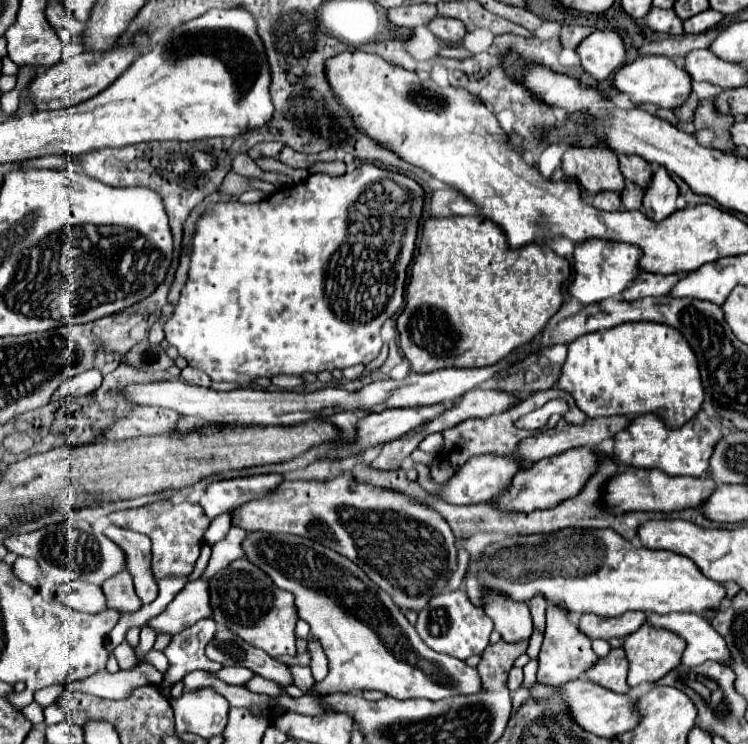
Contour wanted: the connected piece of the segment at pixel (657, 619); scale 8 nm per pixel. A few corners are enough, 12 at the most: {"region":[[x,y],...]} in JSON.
{"region":[[696,613],[648,617],[684,637],[684,665],[708,659],[730,665],[724,637]]}

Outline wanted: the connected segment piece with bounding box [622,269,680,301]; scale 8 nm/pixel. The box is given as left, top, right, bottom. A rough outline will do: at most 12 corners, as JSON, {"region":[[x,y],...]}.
{"region":[[636,275],[624,289],[622,299],[668,295],[680,277]]}

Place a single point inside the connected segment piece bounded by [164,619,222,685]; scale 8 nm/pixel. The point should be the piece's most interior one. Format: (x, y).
(185, 653)

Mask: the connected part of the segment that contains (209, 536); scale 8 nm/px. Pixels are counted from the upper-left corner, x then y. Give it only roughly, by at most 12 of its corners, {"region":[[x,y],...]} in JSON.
{"region":[[228,513],[214,517],[210,521],[206,543],[214,545],[224,539],[230,527]]}

